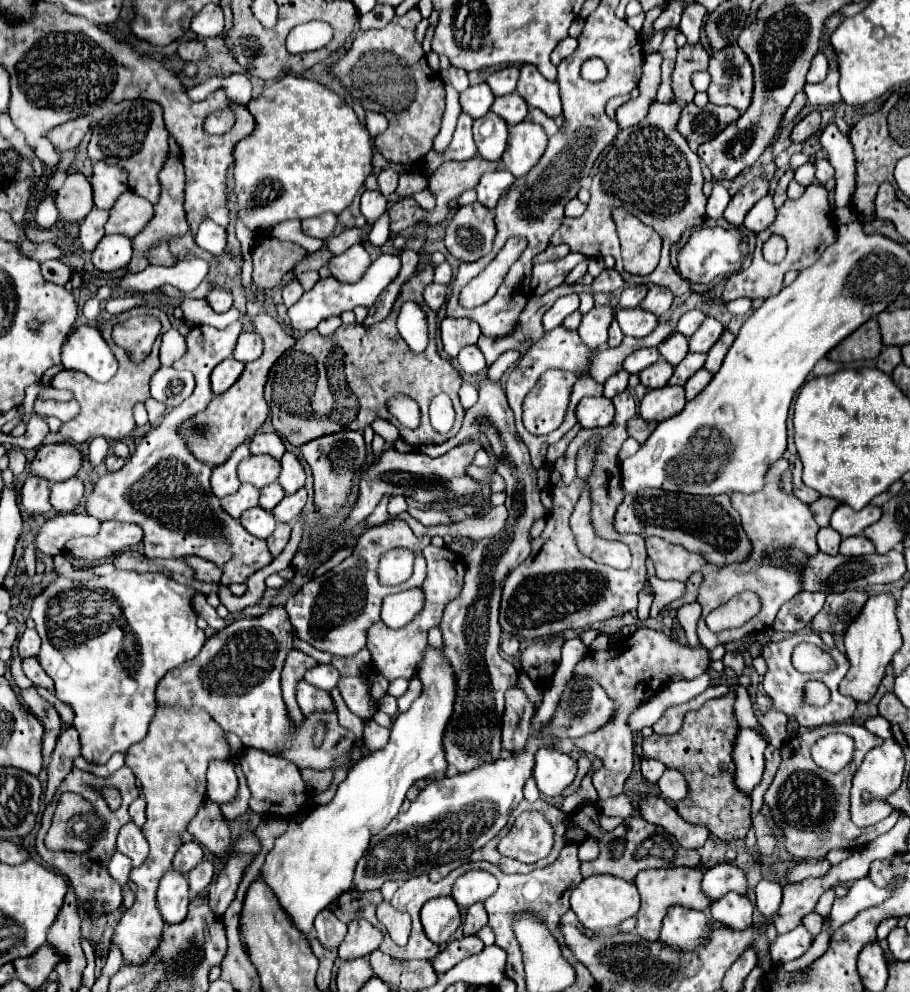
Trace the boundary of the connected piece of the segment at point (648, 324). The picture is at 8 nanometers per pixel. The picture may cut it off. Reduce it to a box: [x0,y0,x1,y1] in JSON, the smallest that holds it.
[616,307,658,337]

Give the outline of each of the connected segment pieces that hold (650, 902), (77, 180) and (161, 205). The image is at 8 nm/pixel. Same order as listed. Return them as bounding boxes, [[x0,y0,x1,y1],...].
[[634,867,714,941],[56,173,94,223],[132,155,190,251]]

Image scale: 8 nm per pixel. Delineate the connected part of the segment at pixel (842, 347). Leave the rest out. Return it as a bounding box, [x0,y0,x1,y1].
[828,319,882,363]

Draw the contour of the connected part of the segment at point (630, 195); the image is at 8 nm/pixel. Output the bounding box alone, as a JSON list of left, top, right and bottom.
[550,45,710,295]

